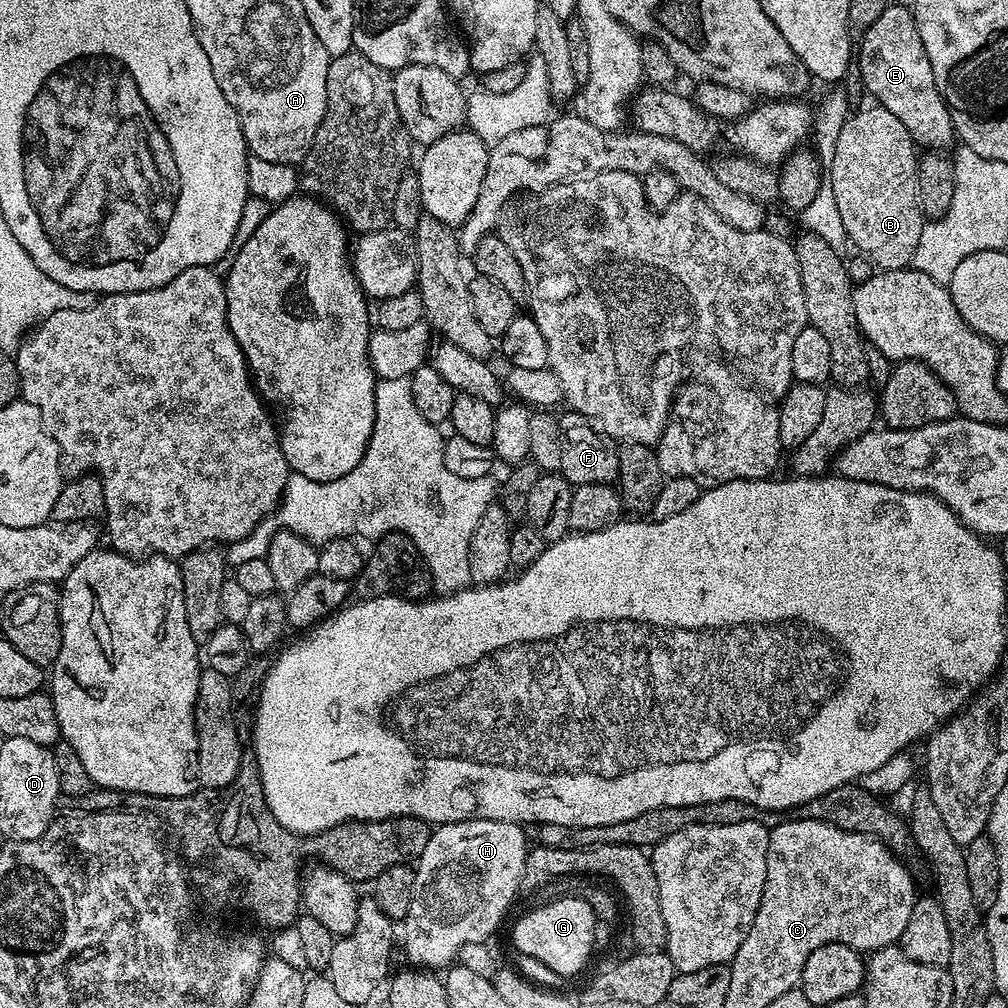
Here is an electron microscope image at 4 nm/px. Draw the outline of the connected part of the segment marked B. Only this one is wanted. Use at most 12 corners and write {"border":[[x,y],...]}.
{"border":[[853,111],[826,168],[847,239],[907,268],[926,223],[918,145]]}

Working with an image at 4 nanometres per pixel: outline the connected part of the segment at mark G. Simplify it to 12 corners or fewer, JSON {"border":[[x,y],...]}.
{"border":[[561,896],[512,928],[521,956],[563,978],[594,956],[594,911]]}

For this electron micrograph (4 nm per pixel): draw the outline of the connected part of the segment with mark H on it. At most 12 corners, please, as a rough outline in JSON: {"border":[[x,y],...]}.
{"border":[[431,829],[402,921],[407,963],[444,970],[504,920],[525,829]]}

